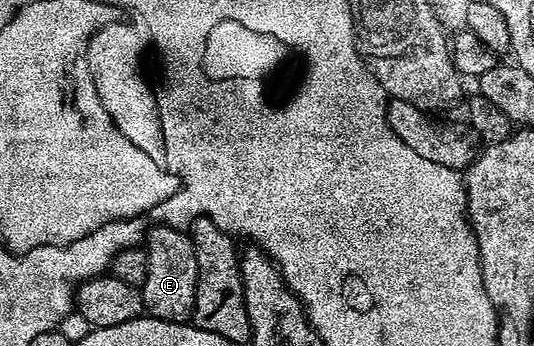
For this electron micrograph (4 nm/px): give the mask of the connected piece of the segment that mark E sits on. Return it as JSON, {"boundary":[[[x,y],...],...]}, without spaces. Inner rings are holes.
{"boundary":[[[161,223],[148,230],[142,248],[148,252],[146,279],[139,286],[144,313],[163,321],[187,322],[194,311],[198,287],[198,259],[191,236],[175,224]]]}

